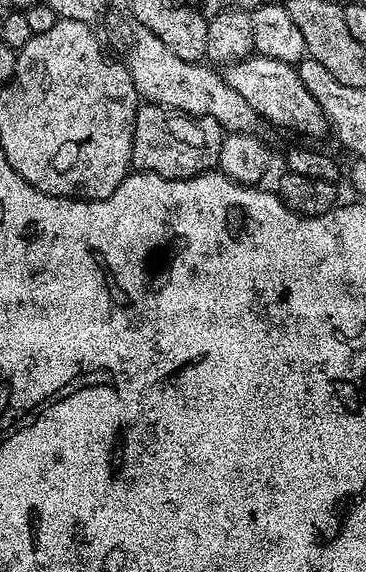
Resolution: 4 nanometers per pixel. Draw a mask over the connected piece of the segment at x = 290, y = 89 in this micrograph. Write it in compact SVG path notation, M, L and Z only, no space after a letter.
M260 55L233 63L223 71L224 81L239 92L249 106L255 110L263 121L276 126L286 126L296 132L316 138L329 131L330 123L321 110L314 96L310 95L306 84L303 84L299 69L291 63L270 60Z

